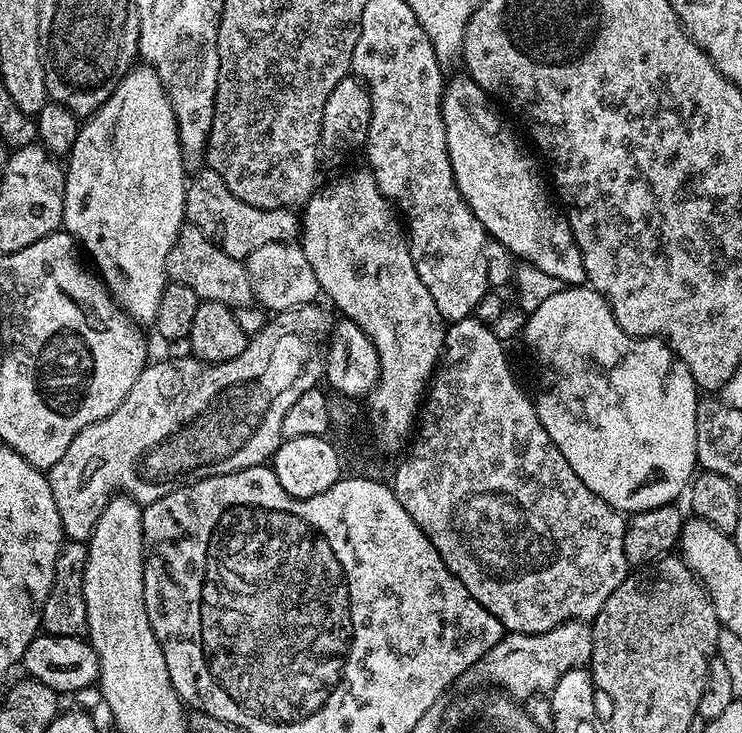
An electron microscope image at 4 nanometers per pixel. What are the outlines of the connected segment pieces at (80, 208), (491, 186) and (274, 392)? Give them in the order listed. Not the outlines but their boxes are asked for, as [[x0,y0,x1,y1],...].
[[63,66,186,325],[440,74,588,286],[47,302,334,542]]

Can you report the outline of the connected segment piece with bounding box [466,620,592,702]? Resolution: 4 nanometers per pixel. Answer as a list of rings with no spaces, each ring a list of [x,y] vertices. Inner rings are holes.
[[[567,620],[549,632],[522,634],[508,632],[488,652],[483,660],[468,669],[467,679],[488,680],[520,702],[527,702],[539,692],[551,693],[552,687],[570,670],[587,665],[592,658],[592,630],[583,620]]]

